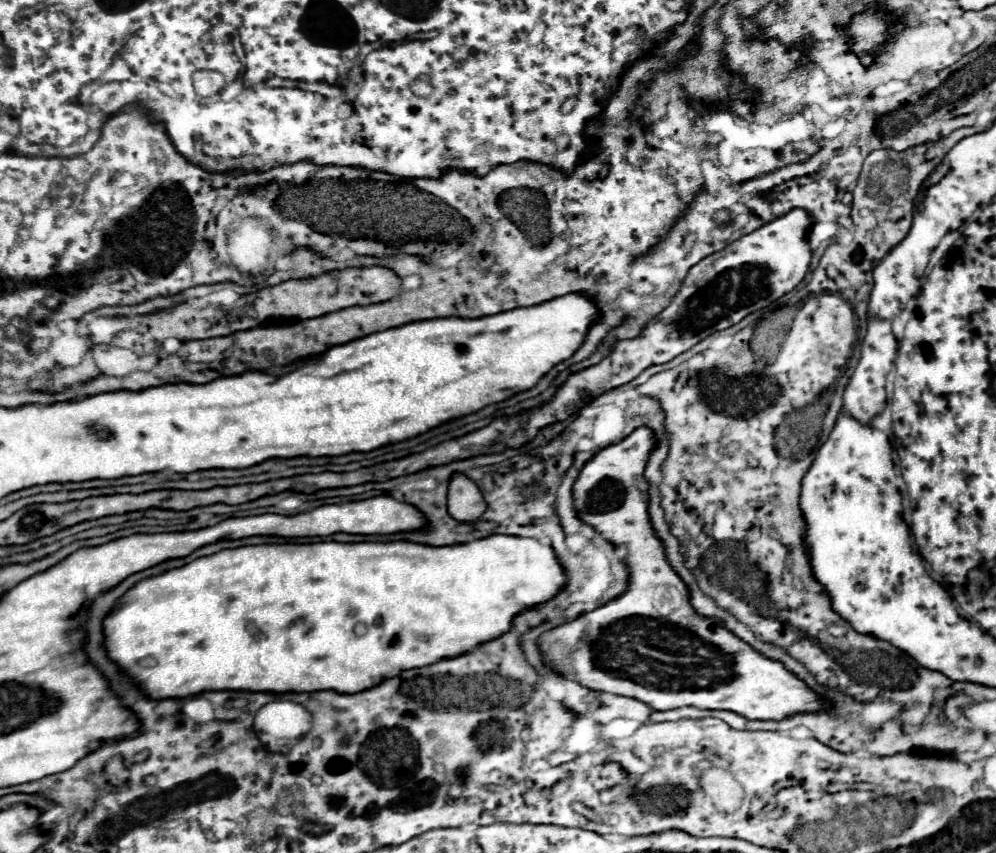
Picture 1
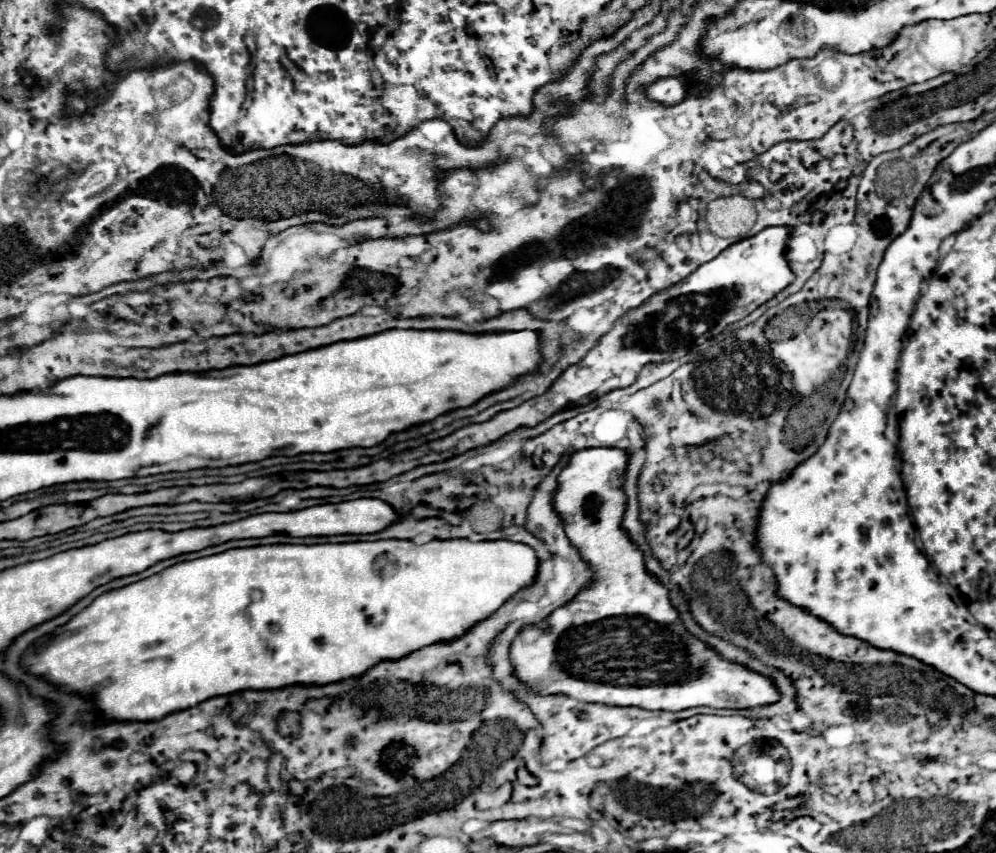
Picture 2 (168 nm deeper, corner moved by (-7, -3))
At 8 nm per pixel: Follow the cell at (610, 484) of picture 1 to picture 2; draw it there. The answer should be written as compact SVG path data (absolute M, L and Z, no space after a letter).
M583 449L575 451L569 457L569 463L561 469L557 477L559 485L553 495L553 509L563 519L571 545L587 563L591 581L569 603L557 607L547 619L535 625L525 625L517 633L509 647L509 661L515 677L535 695L567 695L577 701L603 703L609 707L681 711L699 705L749 709L775 703L779 693L769 679L721 659L719 653L685 631L669 601L667 589L643 567L641 551L621 529L621 515L625 511L625 493L621 485L627 459L627 453L621 449Z

